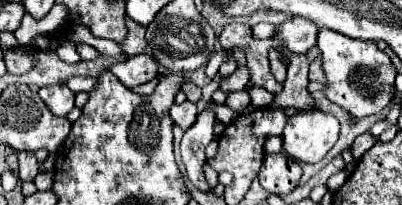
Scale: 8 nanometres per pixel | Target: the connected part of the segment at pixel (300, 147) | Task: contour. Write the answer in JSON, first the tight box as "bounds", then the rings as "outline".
{"bounds":[283,110,339,162],"outline":[[[311,110],[287,120],[283,150],[299,162],[319,162],[339,138],[339,120],[333,114]]]}

